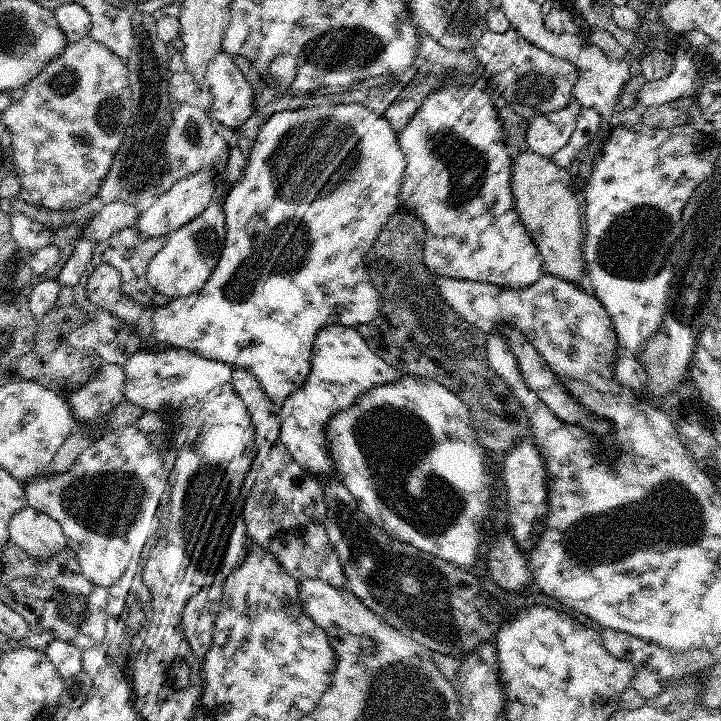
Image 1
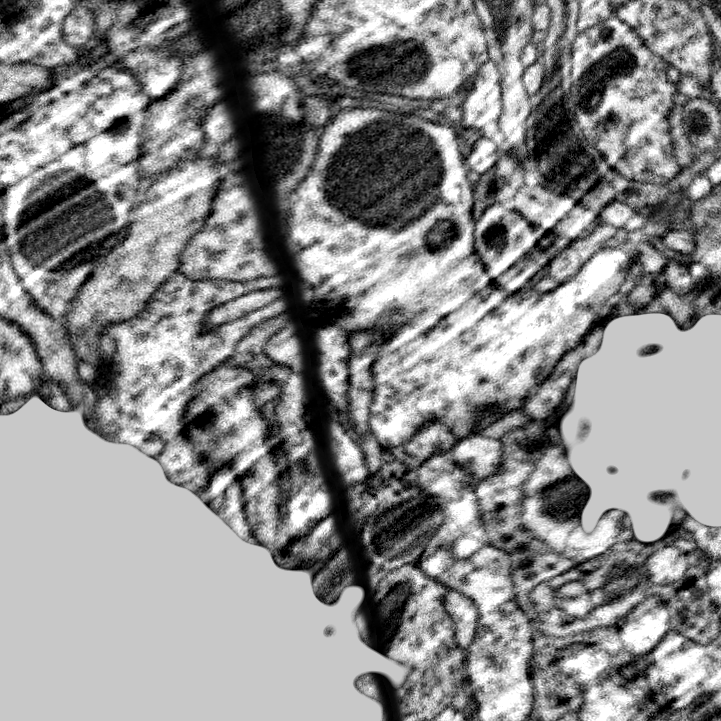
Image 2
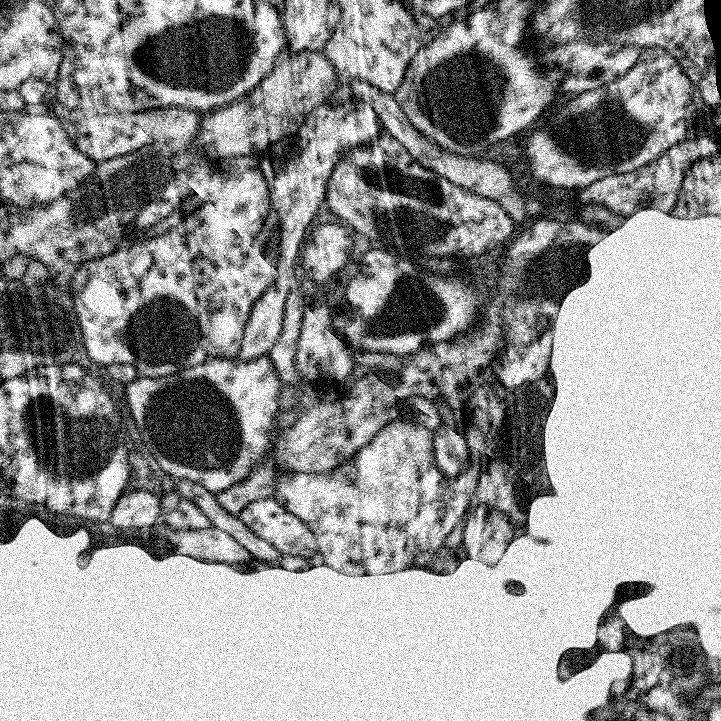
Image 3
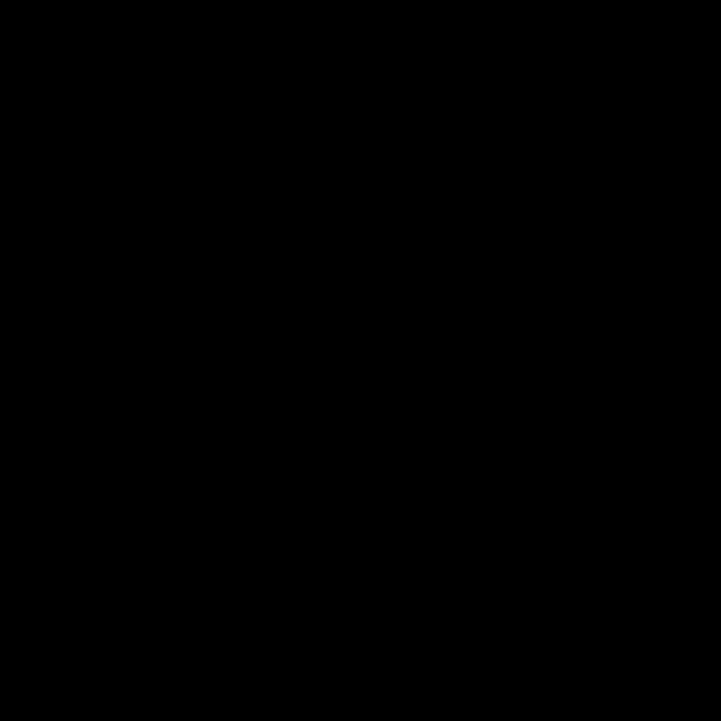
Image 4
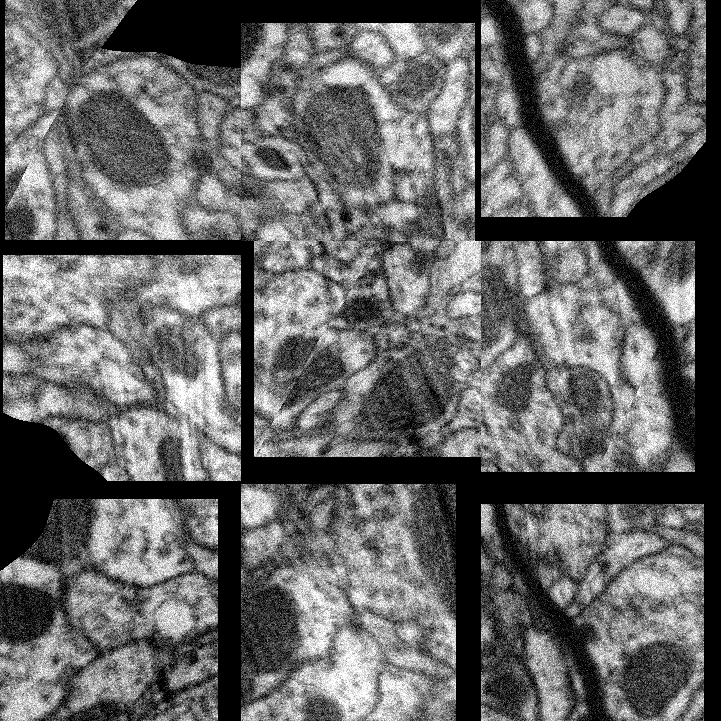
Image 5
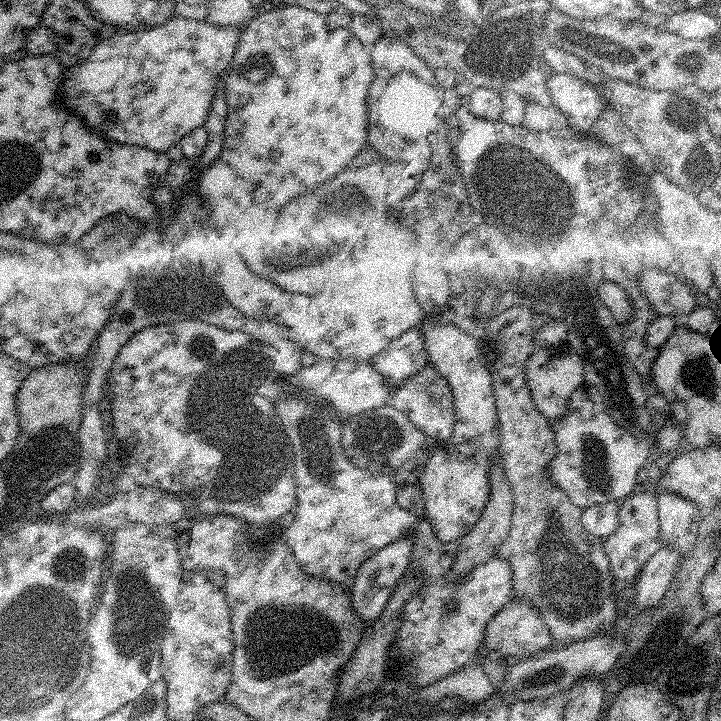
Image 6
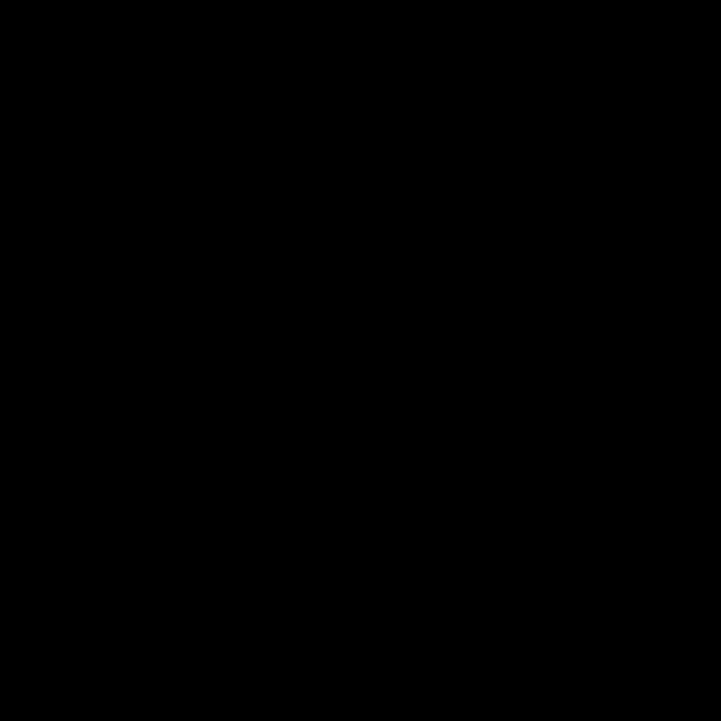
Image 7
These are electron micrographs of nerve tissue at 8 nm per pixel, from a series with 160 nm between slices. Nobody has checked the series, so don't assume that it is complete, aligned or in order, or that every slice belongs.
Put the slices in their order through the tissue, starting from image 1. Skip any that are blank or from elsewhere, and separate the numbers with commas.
1, 2, 3, 5, 6

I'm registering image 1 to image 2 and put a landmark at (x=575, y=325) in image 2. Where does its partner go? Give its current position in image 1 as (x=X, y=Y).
(x=129, y=331)

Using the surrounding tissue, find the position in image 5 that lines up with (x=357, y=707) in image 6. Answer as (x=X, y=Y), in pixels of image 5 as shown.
(x=188, y=360)

